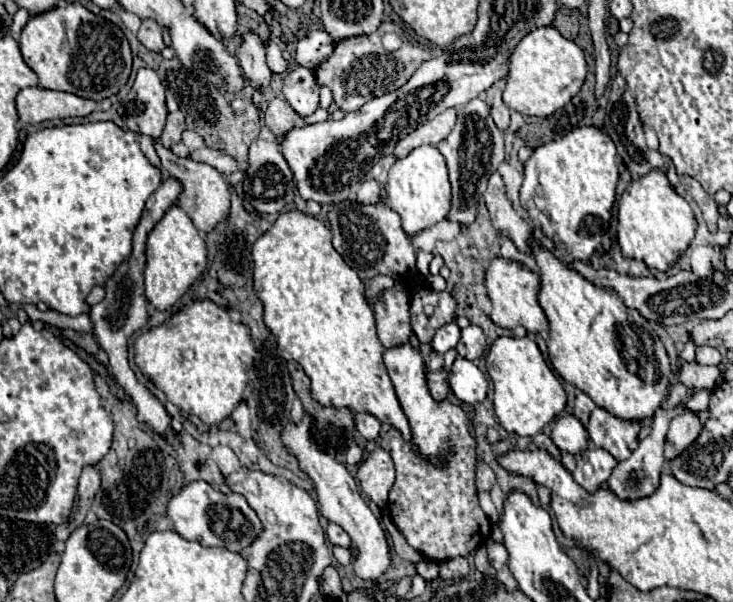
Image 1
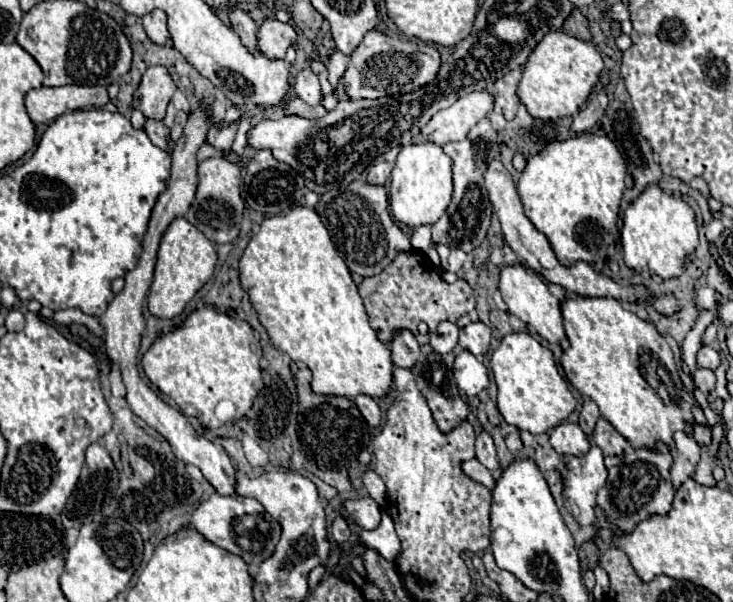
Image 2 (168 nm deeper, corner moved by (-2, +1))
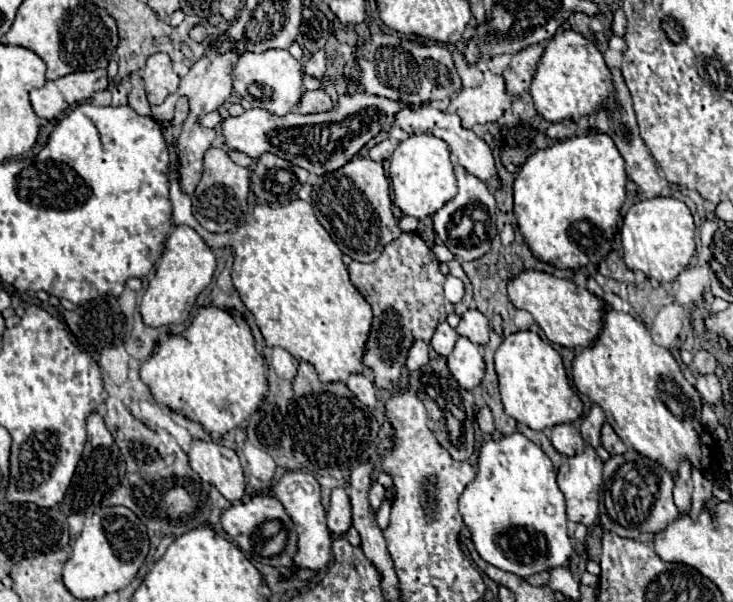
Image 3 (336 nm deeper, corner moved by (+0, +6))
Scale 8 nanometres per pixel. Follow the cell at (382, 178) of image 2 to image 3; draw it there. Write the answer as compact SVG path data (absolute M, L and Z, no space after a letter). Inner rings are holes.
M385 140L385 142L377 144L375 148L371 148L369 158L371 158L371 160L377 160L377 162L385 162L385 160L389 160L389 158L391 158L391 154L393 154L395 146L397 146L397 142L395 142L395 140Z

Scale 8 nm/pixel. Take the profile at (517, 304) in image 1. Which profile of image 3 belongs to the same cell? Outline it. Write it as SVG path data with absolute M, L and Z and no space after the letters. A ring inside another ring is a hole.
M525 270L507 282L507 292L513 306L527 310L545 332L545 336L555 344L561 344L565 348L585 348L593 344L601 330L605 304L571 280L561 280L537 270Z

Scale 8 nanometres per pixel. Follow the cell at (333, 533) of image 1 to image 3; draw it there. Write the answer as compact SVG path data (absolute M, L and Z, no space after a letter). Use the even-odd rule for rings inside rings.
M335 488L331 494L331 506L327 510L327 526L337 536L343 536L351 528L351 506L347 490L343 488Z

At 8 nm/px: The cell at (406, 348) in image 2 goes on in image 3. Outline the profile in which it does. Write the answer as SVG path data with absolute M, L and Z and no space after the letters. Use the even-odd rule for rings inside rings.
M415 340L415 342L411 344L411 348L409 348L407 364L405 364L405 366L407 366L409 370L417 370L417 368L421 368L423 364L427 364L427 362L429 362L427 352L429 352L427 344L425 344L423 340Z

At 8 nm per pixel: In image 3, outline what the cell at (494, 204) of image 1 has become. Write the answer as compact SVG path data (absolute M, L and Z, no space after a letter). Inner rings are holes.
M423 106L419 110L401 110L395 118L395 124L405 130L407 134L431 134L437 136L441 140L447 142L447 146L451 148L453 156L457 158L457 162L473 176L477 176L481 182L485 182L491 190L499 190L501 188L501 180L497 174L497 166L495 166L495 158L493 158L493 150L489 148L489 144L481 138L477 138L477 134L473 130L465 130L459 122L459 118L455 114L445 114L439 108L433 106Z

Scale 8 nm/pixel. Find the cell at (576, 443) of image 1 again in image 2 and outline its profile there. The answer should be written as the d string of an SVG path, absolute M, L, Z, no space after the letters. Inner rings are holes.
M563 421L561 425L553 427L549 431L549 439L551 439L553 449L561 455L579 457L579 455L585 455L589 449L589 439L581 431L581 427L575 423L569 423L569 421Z

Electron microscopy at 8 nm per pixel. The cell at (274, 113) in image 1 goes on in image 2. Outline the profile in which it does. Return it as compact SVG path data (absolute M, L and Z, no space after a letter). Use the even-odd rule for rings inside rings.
M295 97L295 99L291 99L289 103L285 103L285 113L287 113L287 115L299 115L299 117L305 117L305 119L319 119L319 117L323 117L327 111L325 111L323 105L311 107L311 105L307 105L305 101L301 101L299 97Z

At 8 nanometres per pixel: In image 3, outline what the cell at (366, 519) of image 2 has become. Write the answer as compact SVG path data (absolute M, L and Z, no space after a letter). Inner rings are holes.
M375 482L375 484L371 486L371 490L369 490L369 504L371 504L371 508L377 510L383 500L385 500L385 488Z

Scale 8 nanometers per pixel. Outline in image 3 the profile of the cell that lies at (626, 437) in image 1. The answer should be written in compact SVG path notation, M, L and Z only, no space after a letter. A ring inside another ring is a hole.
M605 422L603 428L601 428L601 444L603 444L603 448L605 448L611 456L615 456L615 454L625 454L625 452L627 452L625 444L621 442L621 438L613 432L613 428L611 428L607 422Z

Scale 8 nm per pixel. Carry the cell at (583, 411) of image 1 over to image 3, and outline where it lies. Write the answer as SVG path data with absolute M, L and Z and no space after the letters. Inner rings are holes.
M591 404L587 416L583 418L581 422L581 436L587 444L591 444L593 448L599 446L599 432L601 432L601 426L605 422L605 414L603 410L597 406L597 404Z

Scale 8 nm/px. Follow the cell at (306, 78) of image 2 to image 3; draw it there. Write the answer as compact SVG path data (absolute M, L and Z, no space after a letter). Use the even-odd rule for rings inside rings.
M319 50L319 52L315 52L315 54L305 62L303 72L305 72L305 74L309 74L309 76L313 76L313 78L317 78L317 80L321 80L321 78L323 78L323 74L325 74L325 64L327 64L325 52L323 52L323 50Z

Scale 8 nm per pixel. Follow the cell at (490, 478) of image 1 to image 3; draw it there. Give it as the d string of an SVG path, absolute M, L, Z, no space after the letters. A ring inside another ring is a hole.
M483 406L479 412L477 412L477 424L481 428L483 434L493 434L495 428L493 428L493 416L491 416L491 410L487 406Z

